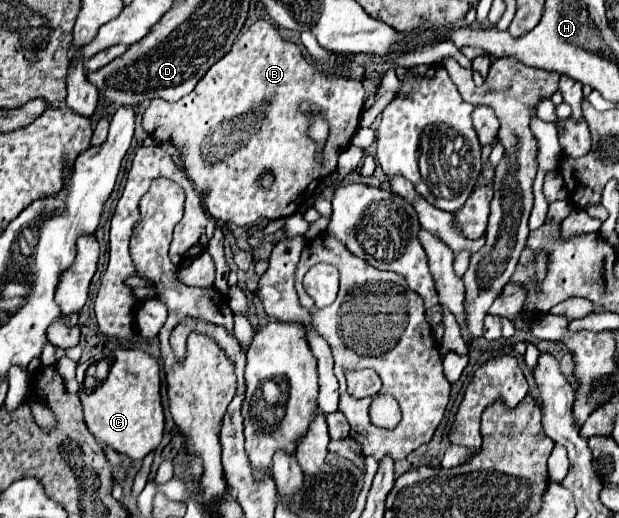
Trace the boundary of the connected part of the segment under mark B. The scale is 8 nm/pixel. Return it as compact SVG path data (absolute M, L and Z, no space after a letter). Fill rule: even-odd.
M257 21L233 43L231 51L205 73L205 77L189 95L175 103L163 99L151 101L143 115L143 127L153 139L161 143L181 145L185 149L183 169L195 183L197 191L207 191L205 203L215 219L223 223L245 225L253 223L259 217L267 217L271 221L281 217L285 219L297 213L297 209L309 199L309 195L315 193L323 177L335 169L339 153L349 147L349 141L359 127L363 101L365 91L361 81L339 73L327 75L327 71L313 67L305 61L301 49L295 43L285 41L271 23ZM301 101L319 105L329 121L331 133L325 143L325 165L319 165L315 161L315 143L305 135L307 119L297 109ZM265 173L273 175L273 183L269 187L263 187L259 183Z

